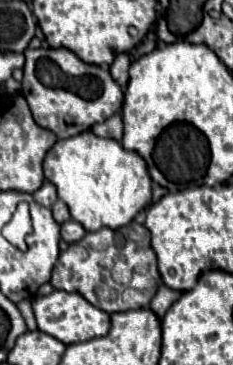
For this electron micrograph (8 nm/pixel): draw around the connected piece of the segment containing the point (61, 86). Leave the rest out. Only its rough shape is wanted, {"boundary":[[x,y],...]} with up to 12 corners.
{"boundary":[[28,48],[36,124],[78,136],[122,110],[106,66]]}

